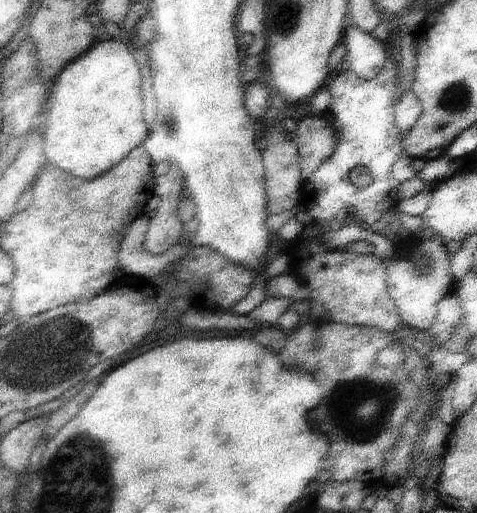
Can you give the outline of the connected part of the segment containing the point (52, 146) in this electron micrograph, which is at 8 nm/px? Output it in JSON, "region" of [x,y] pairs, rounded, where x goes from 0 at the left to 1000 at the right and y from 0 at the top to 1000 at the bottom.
{"region":[[[258,74],[195,82],[178,105],[145,121],[115,152],[111,183],[94,207],[94,312],[182,355],[262,312],[279,288],[300,281],[312,253],[300,226],[296,164],[287,117]]]}

